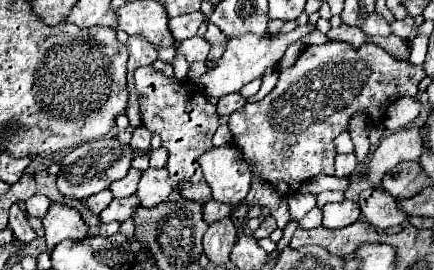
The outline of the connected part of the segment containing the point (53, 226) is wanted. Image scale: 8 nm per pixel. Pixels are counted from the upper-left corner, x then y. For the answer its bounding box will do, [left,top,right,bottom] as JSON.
[42,201,90,251]

